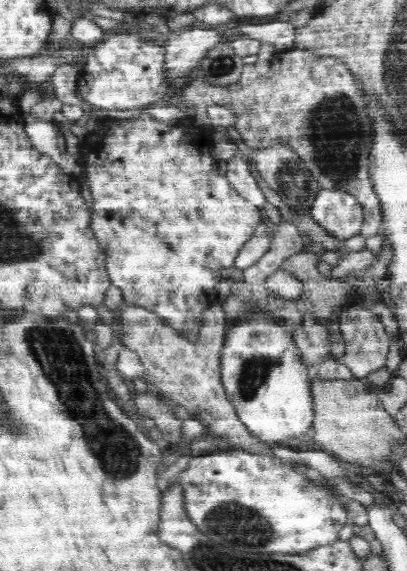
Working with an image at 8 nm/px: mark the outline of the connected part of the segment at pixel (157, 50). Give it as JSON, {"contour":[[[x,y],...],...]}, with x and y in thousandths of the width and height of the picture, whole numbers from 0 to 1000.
{"contour":[[[302,58],[260,61],[238,81],[214,88],[189,158],[221,189],[322,193],[400,180],[410,161],[405,142],[405,84],[378,77],[373,63]]]}

